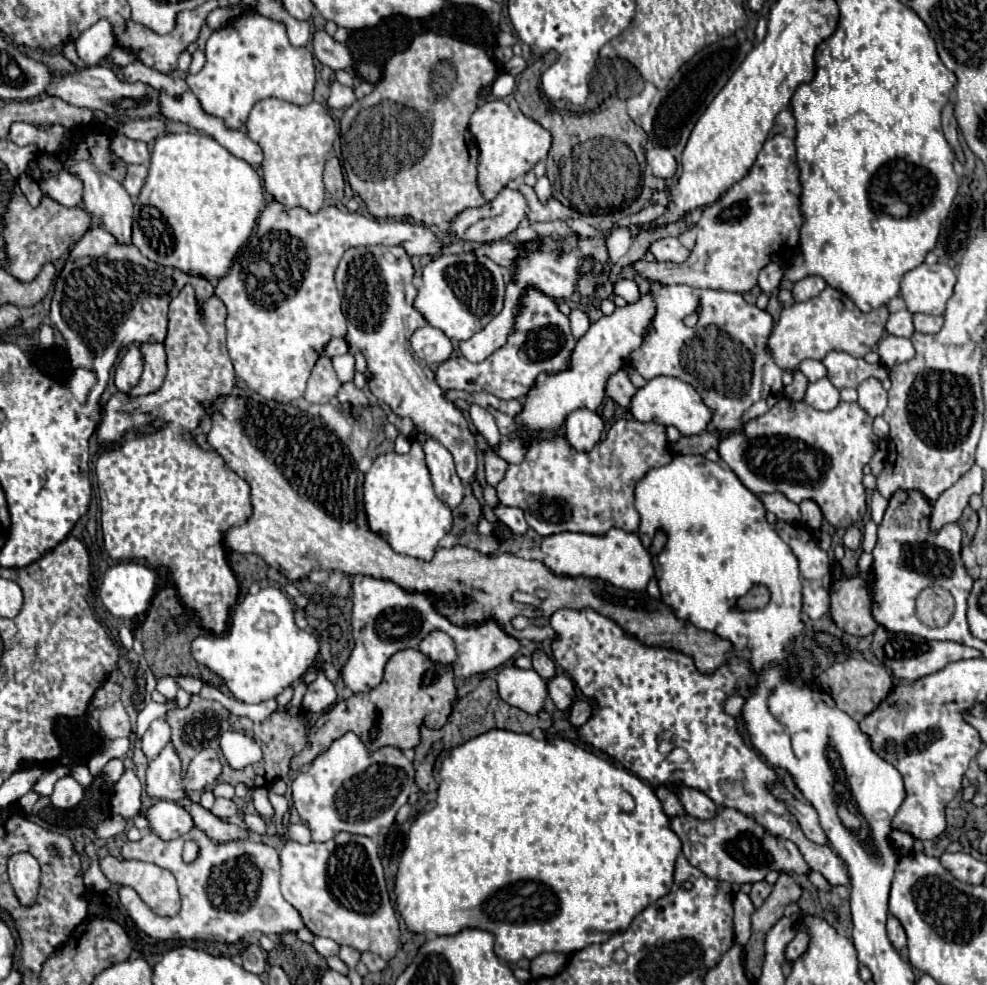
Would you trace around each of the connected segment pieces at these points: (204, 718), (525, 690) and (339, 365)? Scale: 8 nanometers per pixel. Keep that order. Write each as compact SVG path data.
M192 696L190 704L186 708L166 712L166 722L172 728L172 744L174 744L176 754L180 754L182 762L190 762L202 748L218 750L220 734L226 730L240 730L248 736L254 736L254 722L250 722L248 718L232 716L220 702L210 702L200 696Z
M508 664L500 668L496 682L500 698L510 706L516 706L528 714L538 714L544 710L544 700L548 696L546 680L542 680L532 668L524 670Z
M350 352L342 354L342 356L334 356L332 364L334 364L334 370L336 370L340 382L350 382L354 378L354 356Z

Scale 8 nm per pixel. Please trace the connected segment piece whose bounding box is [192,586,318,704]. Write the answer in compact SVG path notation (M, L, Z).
M270 586L262 588L258 594L248 594L244 602L234 608L232 624L226 634L222 636L204 634L192 642L192 658L198 664L210 668L214 674L218 674L226 682L230 692L240 702L248 704L260 704L264 700L276 698L286 686L300 680L308 672L308 668L314 664L316 654L318 654L318 640L310 632L304 632L294 624L294 612L288 598L278 588Z

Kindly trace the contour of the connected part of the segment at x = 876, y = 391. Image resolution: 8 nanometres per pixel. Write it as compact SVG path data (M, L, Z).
M868 378L858 386L858 404L874 418L874 416L882 416L884 408L886 408L886 390L882 388L878 378Z

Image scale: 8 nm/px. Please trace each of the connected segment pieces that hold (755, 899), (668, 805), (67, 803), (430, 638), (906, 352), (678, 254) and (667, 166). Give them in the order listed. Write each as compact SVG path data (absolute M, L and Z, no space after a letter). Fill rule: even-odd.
M756 882L754 886L752 886L752 892L750 892L750 900L752 900L752 904L758 908L766 898L768 898L768 894L770 894L770 890L772 890L772 886L768 884L768 882Z
M666 786L656 788L656 796L660 798L660 802L662 802L662 806L664 806L664 812L666 812L670 818L672 818L672 816L680 816L680 814L686 812L684 806L680 804L678 796L676 796L670 788L666 788Z
M64 776L54 784L54 792L50 800L56 808L74 808L82 800L82 796L84 796L84 788L72 776Z
M440 630L428 634L422 640L420 652L426 654L432 662L440 662L440 664L454 664L456 662L454 642L452 642L452 638L448 634L444 634Z
M884 336L878 344L878 354L880 360L886 368L892 368L896 364L902 364L906 360L914 358L914 346L908 338L900 336Z
M660 238L648 246L656 260L670 260L670 262L684 262L690 250L680 242L680 238Z
M662 146L650 148L646 152L646 162L652 168L654 176L658 176L658 178L666 180L666 178L672 178L676 174L676 160L668 148L662 148Z

